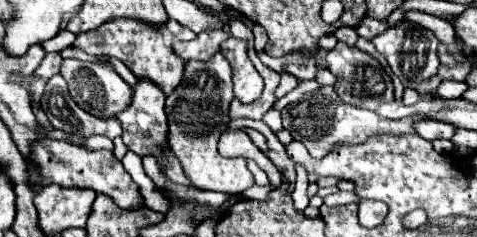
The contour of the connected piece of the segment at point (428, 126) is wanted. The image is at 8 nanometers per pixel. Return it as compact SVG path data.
M418 121L416 133L428 141L434 139L452 139L452 135L458 131L456 125L444 125L444 121Z

